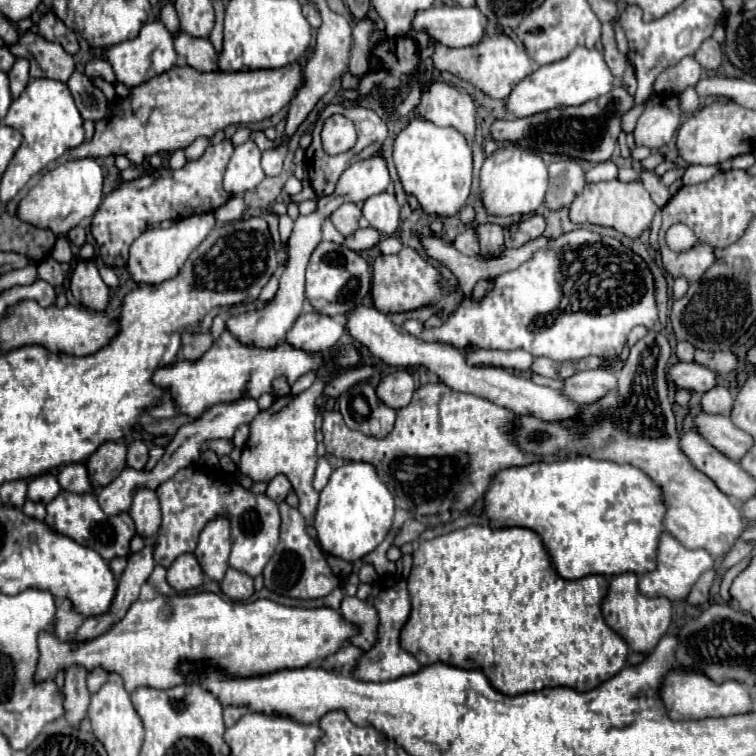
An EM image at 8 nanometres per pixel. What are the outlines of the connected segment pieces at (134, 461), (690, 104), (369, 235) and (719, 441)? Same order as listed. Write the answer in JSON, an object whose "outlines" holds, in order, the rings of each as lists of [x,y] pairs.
{"outlines":[[[[136,439],[136,441],[132,441],[130,445],[128,445],[128,465],[132,467],[132,469],[142,469],[144,465],[146,465],[146,461],[148,461],[148,447],[146,447],[146,443],[144,441],[140,441],[140,439]]],[[[694,87],[684,89],[684,91],[678,95],[678,99],[680,99],[680,111],[684,111],[684,115],[694,113],[694,111],[698,111],[698,107],[700,107],[700,97],[696,95]]],[[[366,227],[346,237],[346,247],[352,251],[366,251],[366,249],[372,249],[378,241],[380,241],[380,233],[372,227]]],[[[700,413],[694,419],[694,425],[696,431],[708,443],[712,443],[720,453],[724,453],[732,461],[740,461],[752,449],[752,437],[746,431],[740,431],[730,421],[730,417]]]]}

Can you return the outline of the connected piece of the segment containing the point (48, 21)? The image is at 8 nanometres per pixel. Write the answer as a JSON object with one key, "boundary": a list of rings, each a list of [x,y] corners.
{"boundary":[[[46,13],[40,23],[38,23],[38,33],[52,41],[52,43],[60,43],[70,55],[76,55],[78,53],[78,37],[72,29],[68,29],[54,13]]]}

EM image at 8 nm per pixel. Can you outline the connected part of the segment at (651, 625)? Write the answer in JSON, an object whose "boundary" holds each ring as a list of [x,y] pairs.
{"boundary":[[[622,573],[612,577],[608,595],[602,603],[606,623],[628,643],[634,653],[650,653],[660,637],[668,631],[672,621],[672,603],[666,597],[646,597],[638,591],[638,577],[634,573]]]}

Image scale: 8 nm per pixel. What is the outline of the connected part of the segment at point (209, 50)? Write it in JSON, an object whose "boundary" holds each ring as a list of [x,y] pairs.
{"boundary":[[[182,31],[180,35],[174,37],[174,45],[176,45],[178,55],[186,57],[188,65],[194,67],[196,71],[200,71],[200,73],[220,71],[218,53],[208,39],[196,39],[196,37],[190,37]]]}

